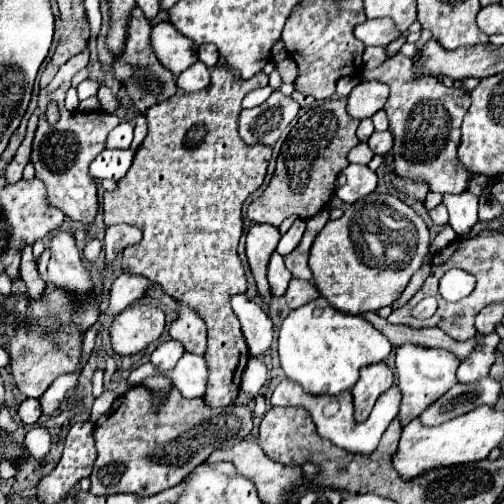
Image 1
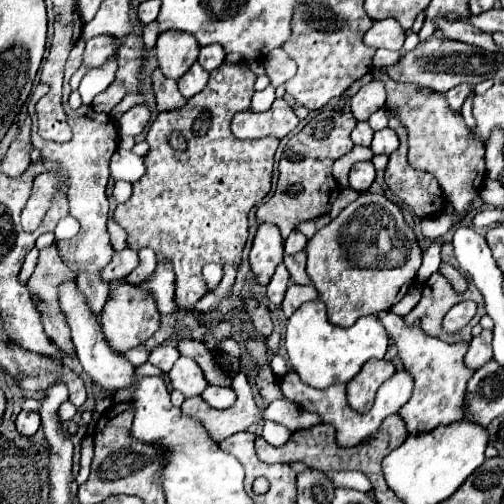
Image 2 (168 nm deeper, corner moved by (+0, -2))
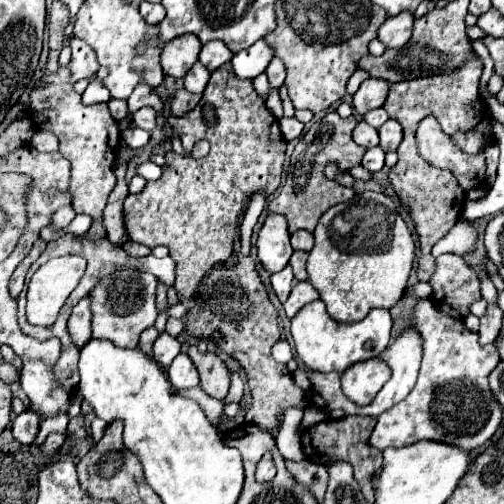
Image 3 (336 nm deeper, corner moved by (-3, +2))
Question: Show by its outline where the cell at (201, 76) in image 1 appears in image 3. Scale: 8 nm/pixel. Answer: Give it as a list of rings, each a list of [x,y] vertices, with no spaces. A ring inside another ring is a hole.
[[[196,62],[184,76],[184,88],[188,92],[204,92],[208,78],[210,78],[210,70],[206,66],[202,66],[200,62]]]

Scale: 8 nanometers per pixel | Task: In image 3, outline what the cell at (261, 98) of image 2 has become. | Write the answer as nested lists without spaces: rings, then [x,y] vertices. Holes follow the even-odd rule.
[[[272,90],[272,94],[270,94],[270,98],[268,98],[268,102],[266,102],[266,108],[280,120],[282,118],[282,102],[280,102],[280,98],[278,98],[278,92],[276,90]]]

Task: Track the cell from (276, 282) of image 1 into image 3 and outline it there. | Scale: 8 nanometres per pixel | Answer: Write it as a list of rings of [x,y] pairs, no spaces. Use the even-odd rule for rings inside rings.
[[[286,266],[284,270],[272,274],[272,288],[274,288],[274,292],[276,292],[280,302],[284,302],[288,298],[290,290],[292,290],[292,284],[294,284],[294,276],[292,276],[292,268],[290,266]]]

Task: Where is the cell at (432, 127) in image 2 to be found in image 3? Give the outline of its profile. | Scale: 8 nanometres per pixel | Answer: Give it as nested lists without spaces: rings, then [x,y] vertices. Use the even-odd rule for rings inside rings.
[[[428,116],[420,122],[416,142],[422,158],[434,162],[434,166],[438,168],[452,170],[452,174],[458,178],[464,190],[472,190],[474,186],[484,184],[484,172],[486,172],[484,152],[464,154],[462,150],[456,150],[456,146],[452,146],[452,140],[440,130],[436,118]]]

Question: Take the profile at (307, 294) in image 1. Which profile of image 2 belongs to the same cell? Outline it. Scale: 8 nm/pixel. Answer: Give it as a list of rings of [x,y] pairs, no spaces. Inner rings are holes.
[[[291,284],[287,288],[287,294],[285,294],[285,300],[281,304],[285,316],[291,316],[301,304],[309,302],[309,300],[315,300],[319,296],[319,292],[313,288],[313,286],[297,286],[297,284]]]

